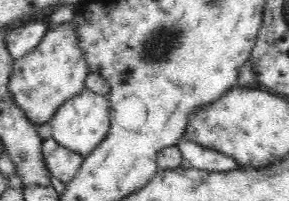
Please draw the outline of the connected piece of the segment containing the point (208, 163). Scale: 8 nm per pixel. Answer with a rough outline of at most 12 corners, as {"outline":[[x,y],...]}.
{"outline":[[182,138],[184,168],[226,172],[239,167],[231,156]]}

